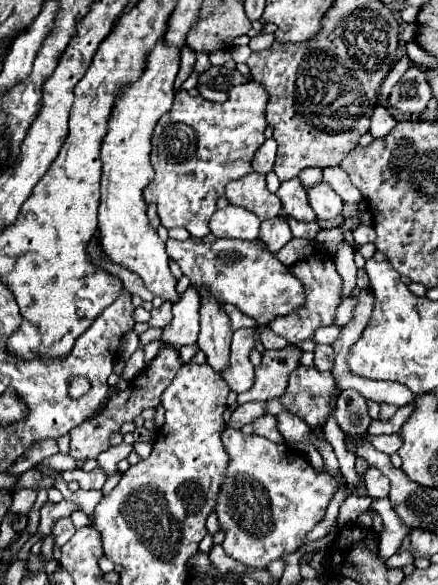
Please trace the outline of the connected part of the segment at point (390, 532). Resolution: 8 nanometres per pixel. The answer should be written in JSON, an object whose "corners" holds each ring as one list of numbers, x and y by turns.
{"corners":[[373,499,371,509,379,513,385,523,385,533,381,535,381,541,379,541,379,553,383,555,383,559,389,559,399,551,399,545,403,537,409,535,409,529,403,527,403,523,399,523,399,517,395,515,389,499]]}

